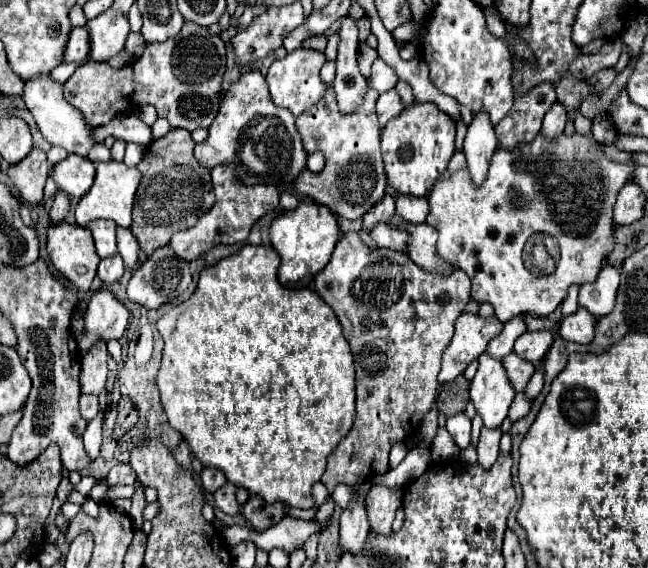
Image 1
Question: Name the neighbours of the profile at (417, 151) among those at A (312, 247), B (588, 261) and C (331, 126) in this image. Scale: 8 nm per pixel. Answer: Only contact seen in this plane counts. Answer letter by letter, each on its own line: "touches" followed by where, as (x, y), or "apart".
A: apart
B: touches (434, 183)
C: touches (382, 159)

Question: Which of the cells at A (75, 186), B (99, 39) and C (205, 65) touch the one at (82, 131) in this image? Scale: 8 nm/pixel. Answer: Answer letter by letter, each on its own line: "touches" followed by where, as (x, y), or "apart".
A: touches (77, 154)
B: apart
C: touches (75, 108)

